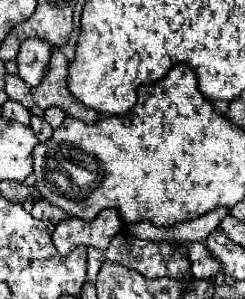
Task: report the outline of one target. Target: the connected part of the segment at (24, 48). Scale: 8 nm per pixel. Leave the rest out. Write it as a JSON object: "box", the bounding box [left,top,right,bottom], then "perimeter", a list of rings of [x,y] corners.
{"box":[17,39,51,87],"perimeter":[[[25,39],[17,55],[19,77],[31,87],[39,85],[49,55],[51,55],[51,45],[45,39]]]}

